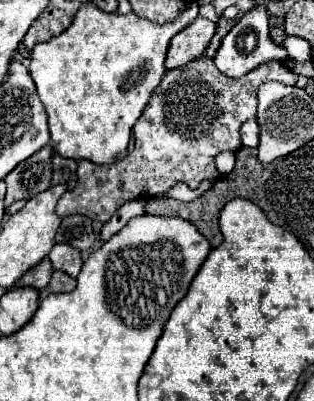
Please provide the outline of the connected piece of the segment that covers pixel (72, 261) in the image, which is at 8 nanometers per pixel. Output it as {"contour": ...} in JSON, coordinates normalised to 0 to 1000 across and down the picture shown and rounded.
{"contour":[[[175,611],[156,631],[156,646],[169,656],[169,671],[182,671],[182,676],[207,676],[226,691],[245,691],[258,681],[264,641],[226,611]]]}

